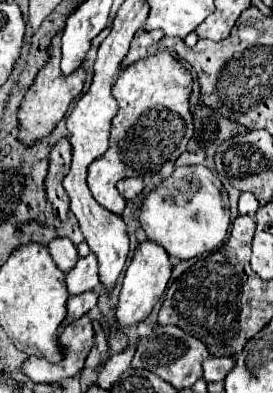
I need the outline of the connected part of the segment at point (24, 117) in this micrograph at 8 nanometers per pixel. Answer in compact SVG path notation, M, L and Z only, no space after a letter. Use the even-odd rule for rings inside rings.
M58 32L48 46L48 62L44 64L44 68L38 72L34 84L28 88L20 110L18 110L18 120L20 120L20 132L18 132L18 140L22 140L24 144L32 144L34 140L50 134L56 124L64 118L66 110L70 108L72 100L82 92L84 80L86 80L86 70L80 66L78 70L74 70L74 74L64 76L60 70L60 34Z

